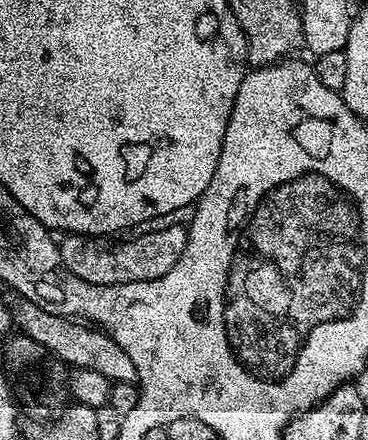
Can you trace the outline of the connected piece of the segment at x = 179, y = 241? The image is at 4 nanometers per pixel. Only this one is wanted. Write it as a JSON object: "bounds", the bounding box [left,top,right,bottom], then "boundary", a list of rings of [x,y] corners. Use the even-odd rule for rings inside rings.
{"bounds":[59,226,188,284],"boundary":[[[164,226],[161,230],[152,230],[141,238],[132,238],[121,246],[99,246],[99,241],[89,240],[82,244],[85,235],[69,233],[59,239],[60,259],[64,261],[64,269],[69,274],[80,277],[88,284],[96,284],[99,278],[104,278],[109,284],[118,282],[141,282],[150,278],[157,278],[164,274],[178,260],[188,239],[188,231],[181,226]],[[72,258],[74,260],[67,260]],[[106,260],[100,272],[96,272],[98,263]]]}

